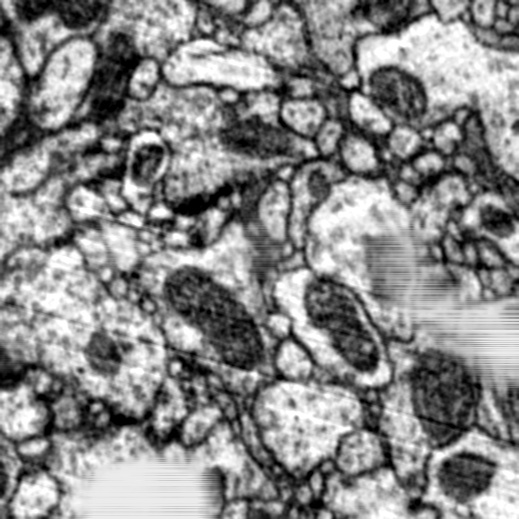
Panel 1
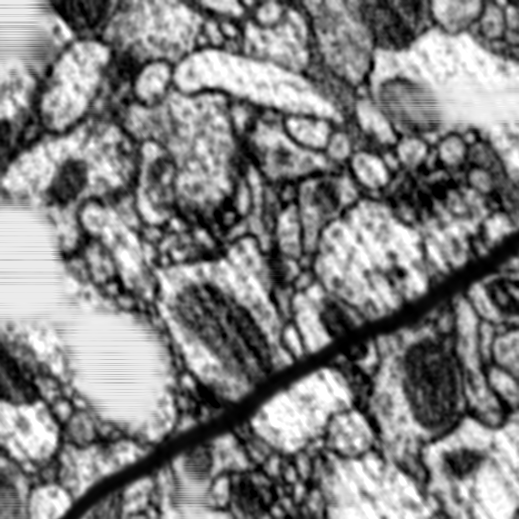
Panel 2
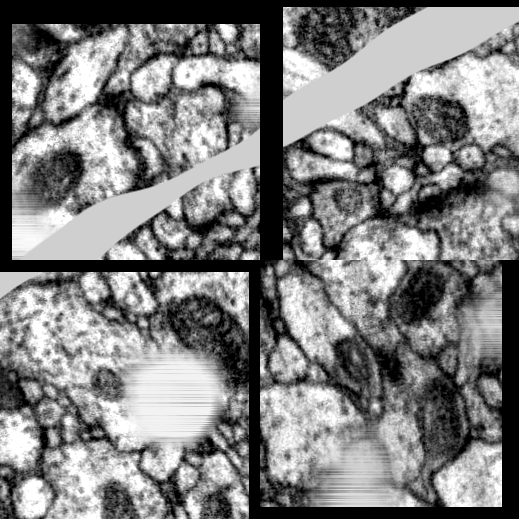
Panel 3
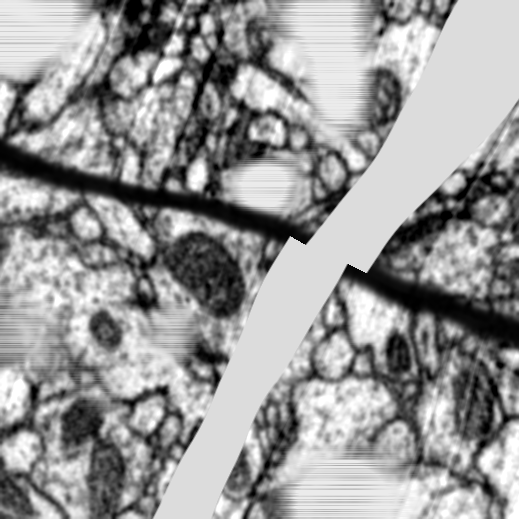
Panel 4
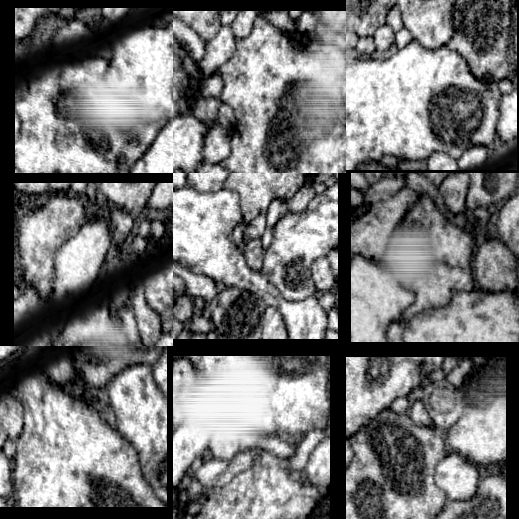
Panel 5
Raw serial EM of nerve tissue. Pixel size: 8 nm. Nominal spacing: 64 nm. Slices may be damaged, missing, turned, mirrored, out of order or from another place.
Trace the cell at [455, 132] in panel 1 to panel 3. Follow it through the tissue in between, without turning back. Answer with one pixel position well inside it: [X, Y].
[470, 158]

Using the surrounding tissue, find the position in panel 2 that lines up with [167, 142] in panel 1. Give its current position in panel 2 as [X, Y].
[175, 154]

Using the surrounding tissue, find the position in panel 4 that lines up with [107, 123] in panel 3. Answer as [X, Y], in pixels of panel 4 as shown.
[79, 128]

